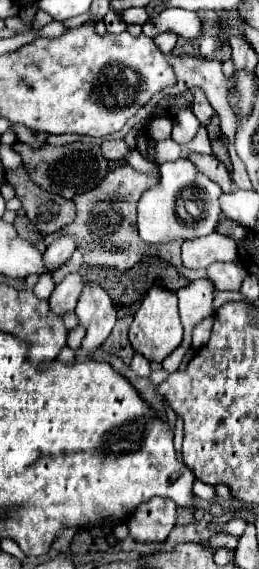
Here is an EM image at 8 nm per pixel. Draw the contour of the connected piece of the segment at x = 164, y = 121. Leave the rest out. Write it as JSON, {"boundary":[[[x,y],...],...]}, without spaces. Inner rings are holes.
{"boundary":[[[154,118],[150,122],[148,134],[154,140],[166,140],[166,138],[170,138],[170,130],[172,130],[172,120],[170,118]]]}

